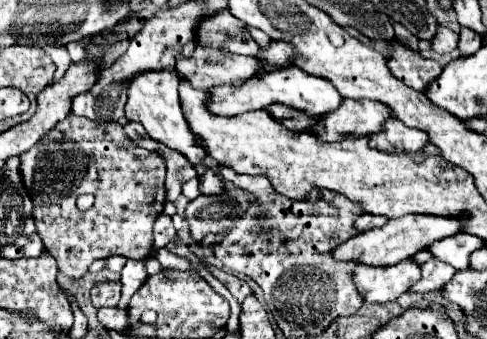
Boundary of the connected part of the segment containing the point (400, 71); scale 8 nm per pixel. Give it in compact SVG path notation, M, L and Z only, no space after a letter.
M396 39L392 41L390 51L392 51L392 59L388 59L388 65L392 75L404 81L408 87L418 89L420 93L424 93L428 85L434 79L438 79L438 75L442 73L440 63L432 59L424 59L418 51L412 51L410 47L406 47Z

